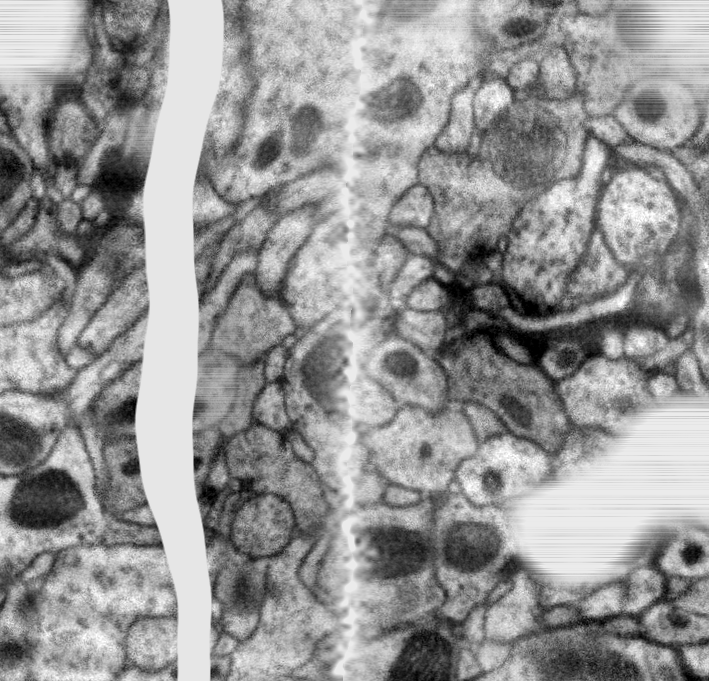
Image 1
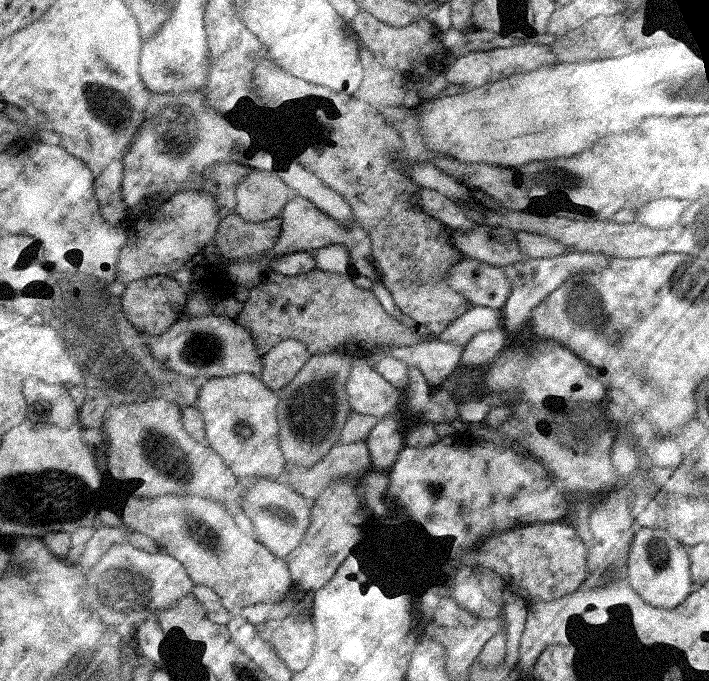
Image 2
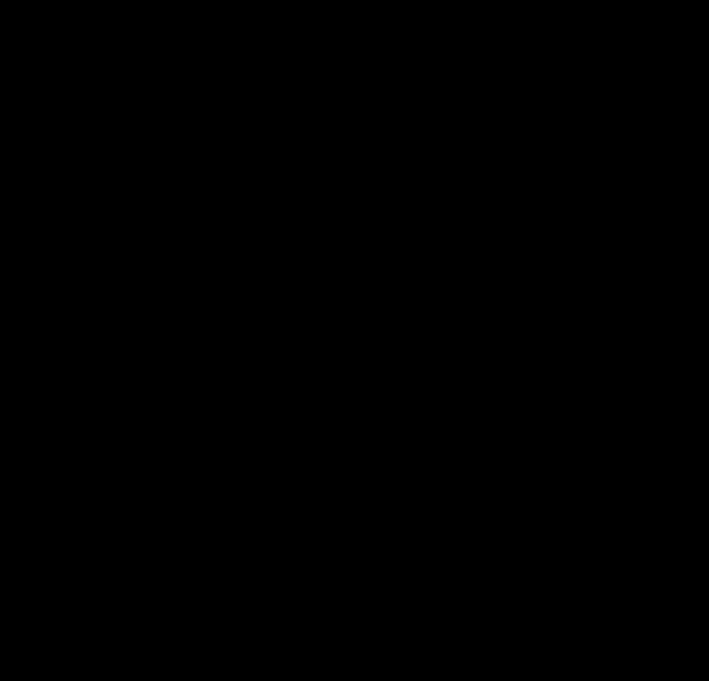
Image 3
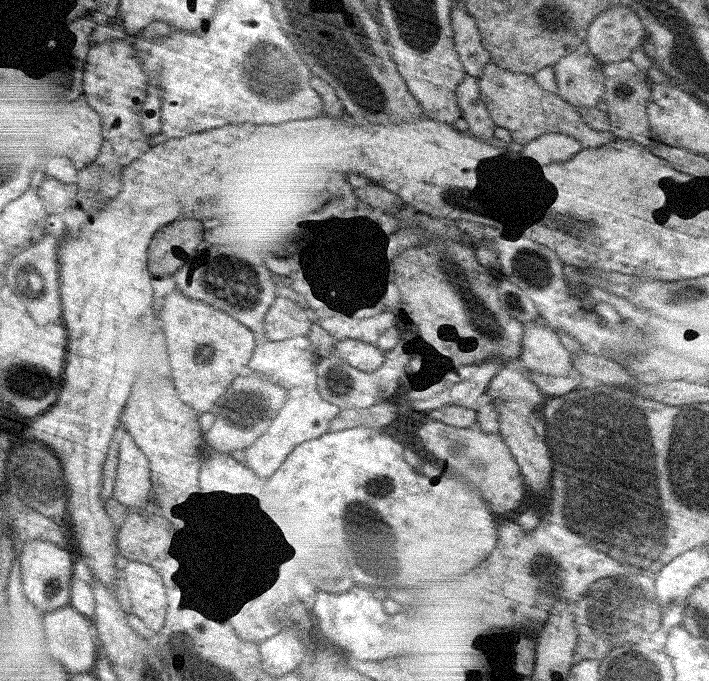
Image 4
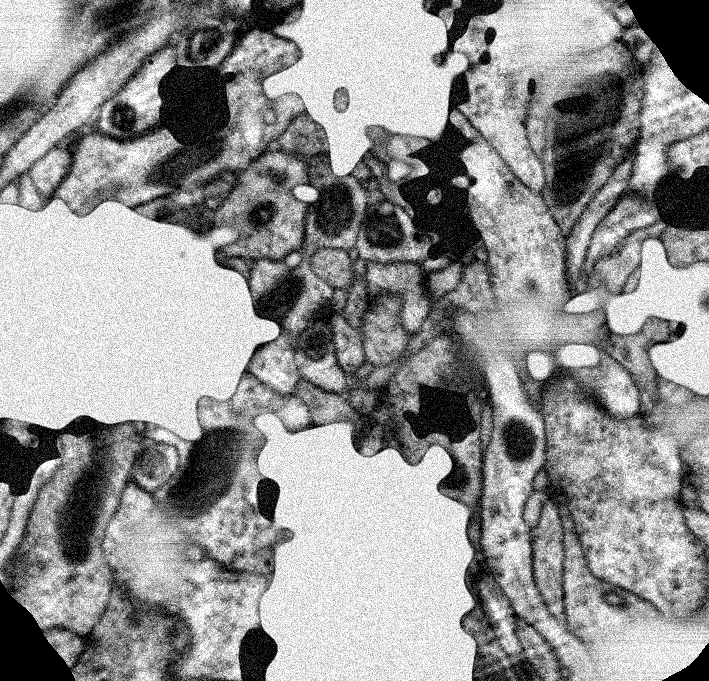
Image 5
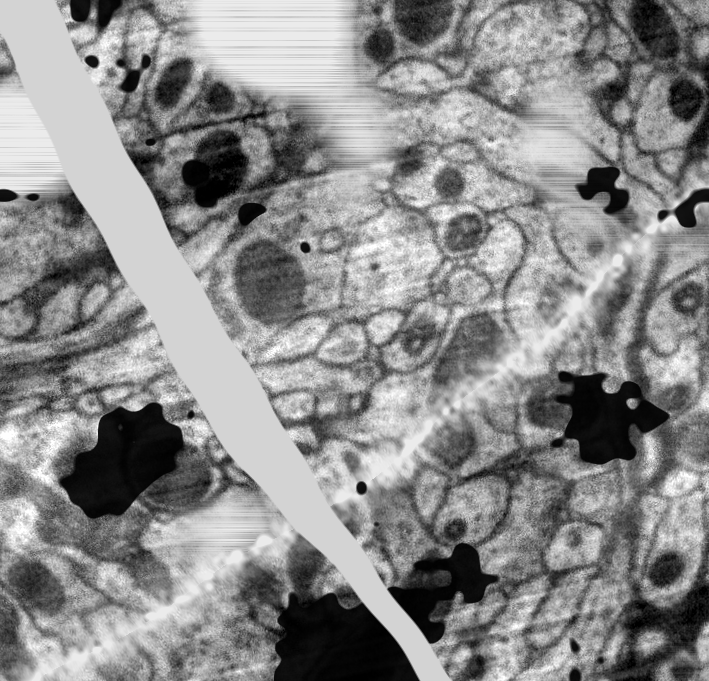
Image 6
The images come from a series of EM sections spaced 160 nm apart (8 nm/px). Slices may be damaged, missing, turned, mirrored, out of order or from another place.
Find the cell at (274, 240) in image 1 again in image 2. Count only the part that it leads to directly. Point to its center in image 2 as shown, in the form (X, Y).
(498, 246)

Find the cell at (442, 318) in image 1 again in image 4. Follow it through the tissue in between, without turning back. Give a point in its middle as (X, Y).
(341, 385)

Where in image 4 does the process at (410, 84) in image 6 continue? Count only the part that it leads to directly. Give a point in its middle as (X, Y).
(242, 67)

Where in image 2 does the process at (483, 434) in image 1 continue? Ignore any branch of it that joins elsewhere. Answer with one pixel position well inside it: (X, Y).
(345, 461)

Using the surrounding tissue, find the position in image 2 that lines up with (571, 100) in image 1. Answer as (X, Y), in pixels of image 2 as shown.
(636, 459)

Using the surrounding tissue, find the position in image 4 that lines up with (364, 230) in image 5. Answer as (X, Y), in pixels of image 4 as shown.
(272, 267)

